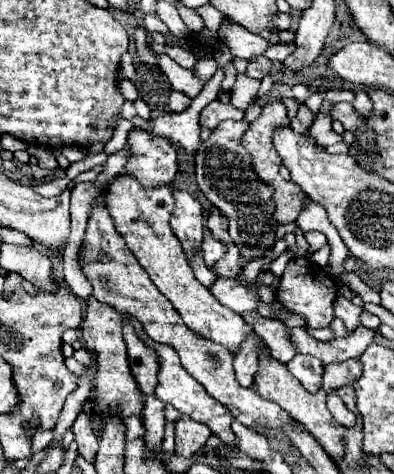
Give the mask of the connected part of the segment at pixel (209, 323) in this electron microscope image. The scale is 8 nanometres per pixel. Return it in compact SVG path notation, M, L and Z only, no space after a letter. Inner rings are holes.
M116 175L108 185L104 201L108 213L114 219L116 231L124 237L128 249L136 255L138 263L148 271L152 283L160 289L162 295L168 297L168 301L180 313L182 321L192 331L196 331L196 335L220 343L222 347L228 347L232 355L236 355L244 339L248 339L248 335L254 335L254 329L238 313L220 305L216 297L194 277L188 259L184 259L180 241L176 239L176 235L172 235L172 229L168 225L174 207L172 187L144 189L140 187L140 183L136 183L136 179L128 179L128 175Z

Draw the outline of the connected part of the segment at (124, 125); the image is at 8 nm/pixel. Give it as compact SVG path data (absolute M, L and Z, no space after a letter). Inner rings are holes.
M128 120L120 121L113 131L112 138L105 144L104 152L110 155L122 149L127 142L129 131L133 127L133 124Z

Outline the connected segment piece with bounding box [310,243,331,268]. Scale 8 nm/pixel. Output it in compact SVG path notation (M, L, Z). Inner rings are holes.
M328 243L324 245L319 251L315 252L310 256L312 263L318 265L320 268L323 268L328 263L328 259L331 253L330 246Z

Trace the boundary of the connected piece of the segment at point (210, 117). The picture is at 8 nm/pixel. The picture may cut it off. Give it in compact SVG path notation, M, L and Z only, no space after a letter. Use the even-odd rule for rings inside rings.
M214 99L212 103L208 103L208 107L204 107L200 111L200 125L208 127L208 129L214 129L220 121L226 121L226 119L236 119L238 121L242 117L244 117L244 113L240 109L236 109L234 105Z

